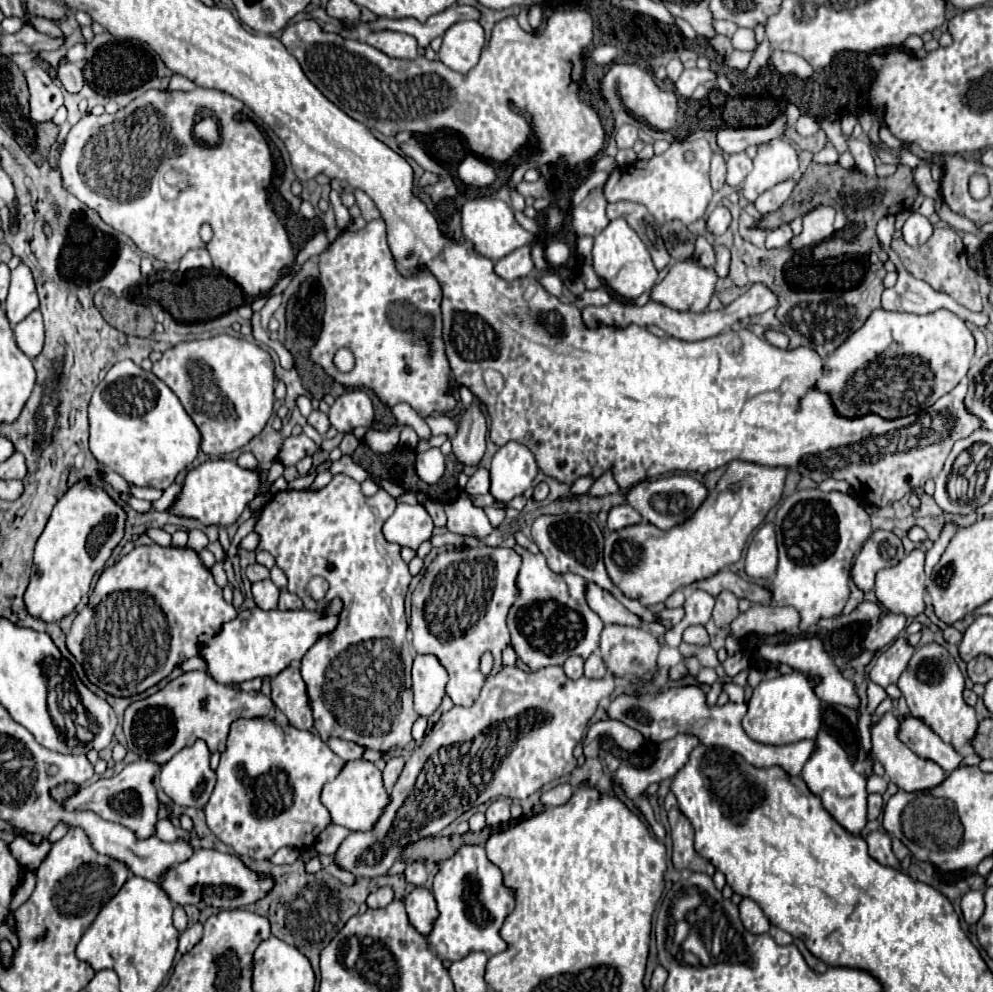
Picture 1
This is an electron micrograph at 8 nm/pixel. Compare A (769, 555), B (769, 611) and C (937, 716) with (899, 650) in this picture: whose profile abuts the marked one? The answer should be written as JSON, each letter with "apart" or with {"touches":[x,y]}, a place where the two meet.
{"A":"apart","B":"apart","C":{"touches":[906,665]}}

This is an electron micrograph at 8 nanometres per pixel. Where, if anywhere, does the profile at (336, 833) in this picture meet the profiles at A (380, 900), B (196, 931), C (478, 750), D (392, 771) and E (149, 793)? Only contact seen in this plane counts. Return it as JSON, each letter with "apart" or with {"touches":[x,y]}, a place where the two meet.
{"A":"apart","B":"apart","C":{"touches":[340,844]},"D":"apart","E":"apart"}

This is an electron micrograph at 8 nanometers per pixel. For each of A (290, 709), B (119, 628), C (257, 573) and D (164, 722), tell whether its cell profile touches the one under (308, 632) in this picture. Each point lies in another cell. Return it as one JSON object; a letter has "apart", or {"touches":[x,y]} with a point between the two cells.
{"A":{"touches":[284,669]},"B":{"touches":[215,634]},"C":"apart","D":{"touches":[218,681]}}

